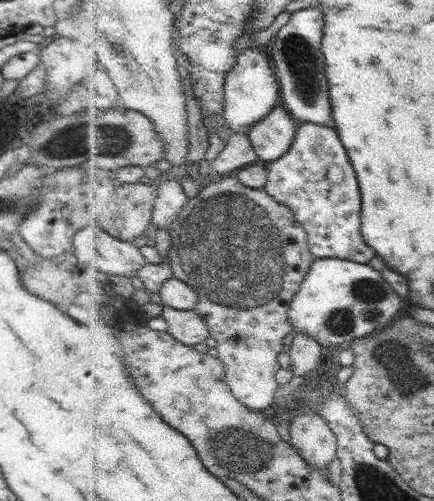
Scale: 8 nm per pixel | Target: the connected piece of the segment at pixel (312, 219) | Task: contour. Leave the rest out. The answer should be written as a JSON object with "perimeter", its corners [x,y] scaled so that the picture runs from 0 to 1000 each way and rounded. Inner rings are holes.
{"perimeter":[[[700,244],[689,255],[680,289],[666,305],[641,319],[622,323],[620,363],[608,373],[636,401],[661,409],[684,433],[684,439],[703,453],[714,471],[714,491],[730,517],[783,515],[825,525],[850,527],[859,521],[869,501],[846,485],[834,465],[836,447],[836,385],[827,373],[827,357],[818,345],[818,333],[809,325],[804,301],[795,297],[788,269],[765,250],[735,250],[735,246]]]}

